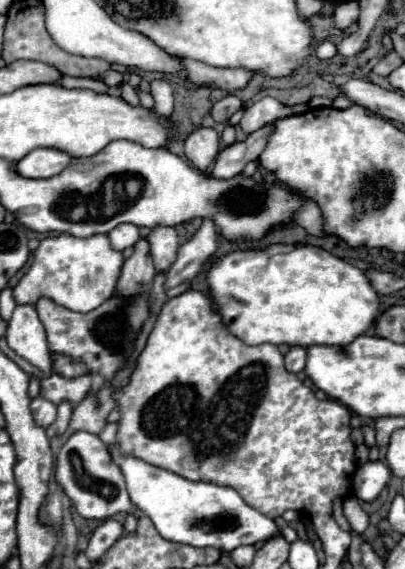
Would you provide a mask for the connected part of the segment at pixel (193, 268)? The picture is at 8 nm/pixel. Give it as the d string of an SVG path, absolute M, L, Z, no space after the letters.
M203 220L201 228L195 236L185 242L179 252L177 260L165 272L165 288L173 288L181 282L195 278L203 266L203 262L217 250L217 228L213 220Z

